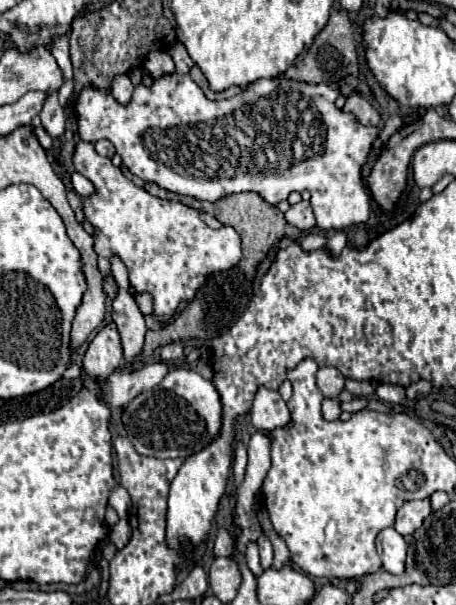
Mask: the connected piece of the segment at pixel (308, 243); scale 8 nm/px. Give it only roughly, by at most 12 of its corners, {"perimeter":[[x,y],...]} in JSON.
{"perimeter":[[317,231],[301,237],[301,247],[311,251],[327,243],[327,237]]}

